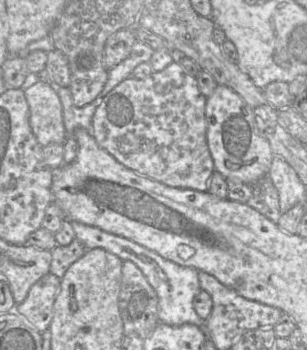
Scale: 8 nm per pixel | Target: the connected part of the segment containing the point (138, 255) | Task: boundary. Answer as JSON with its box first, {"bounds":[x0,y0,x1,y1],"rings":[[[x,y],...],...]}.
{"bounds":[71,221,205,327],"rings":[[[77,221],[71,222],[76,238],[86,249],[102,248],[115,254],[121,260],[133,262],[143,273],[150,286],[158,297],[158,321],[169,326],[193,324],[204,327],[205,321],[196,313],[193,300],[201,291],[198,270],[191,267],[180,266],[167,260],[156,252],[136,243],[130,239],[105,232],[97,227],[86,225]]]}

